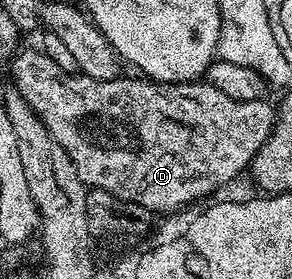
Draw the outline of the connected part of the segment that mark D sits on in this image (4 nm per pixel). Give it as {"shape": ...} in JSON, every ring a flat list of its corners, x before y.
{"shape":[[19,50,17,90,68,153,87,188,99,187,118,199,144,205,149,211,174,211,230,183,254,162,256,153,274,132,276,107,266,97,236,100,209,81,159,83,145,77,138,79,93,79,74,71,65,71,45,51]]}

